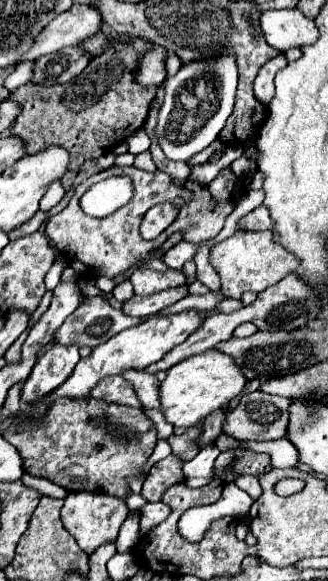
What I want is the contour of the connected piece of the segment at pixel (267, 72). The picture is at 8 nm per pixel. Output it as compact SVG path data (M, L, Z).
M279 54L279 56L275 56L273 60L269 60L269 62L259 70L259 74L257 74L257 78L255 78L255 86L253 86L255 96L257 96L259 102L263 102L265 106L267 106L267 104L273 100L273 96L275 96L273 78L275 78L275 74L277 74L283 66L287 66L287 58L285 58L283 54Z

